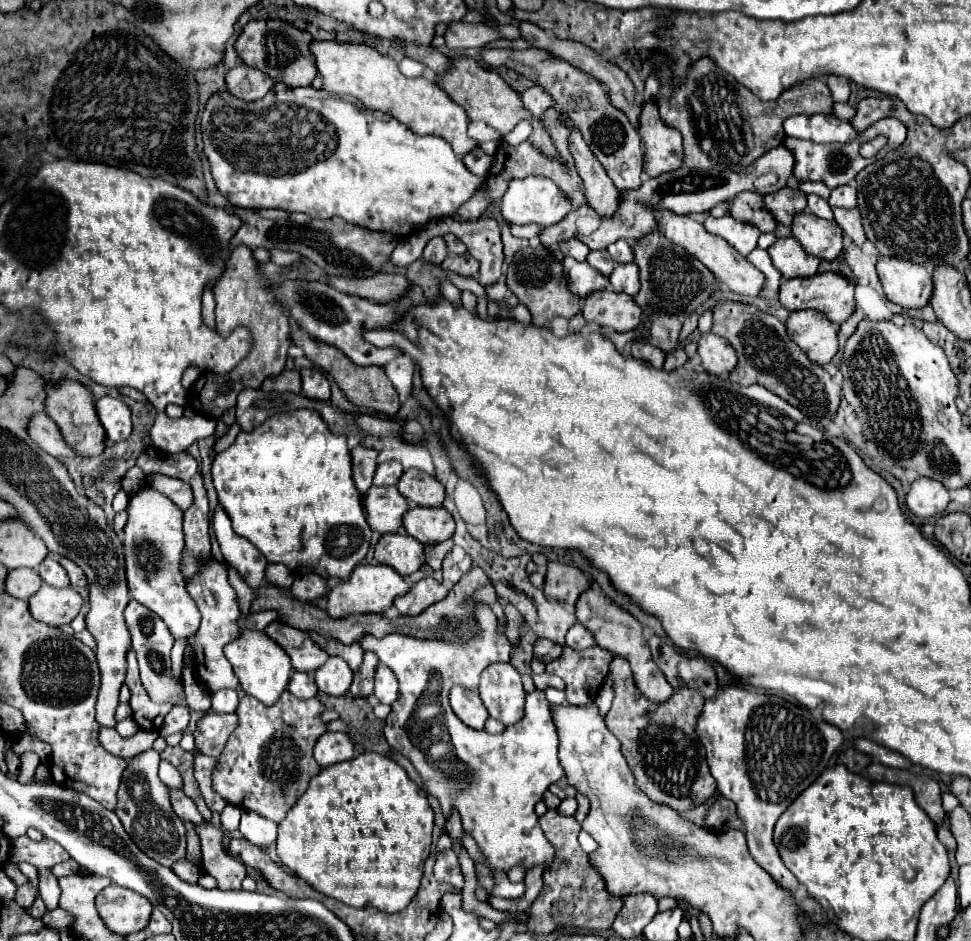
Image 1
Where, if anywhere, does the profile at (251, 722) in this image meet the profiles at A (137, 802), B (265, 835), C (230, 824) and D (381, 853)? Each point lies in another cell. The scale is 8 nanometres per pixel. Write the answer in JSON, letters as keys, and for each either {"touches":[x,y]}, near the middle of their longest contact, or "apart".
{"A":"apart","B":{"touches":[259,815]},"C":{"touches":[234,805]},"D":{"touches":[300,797]}}

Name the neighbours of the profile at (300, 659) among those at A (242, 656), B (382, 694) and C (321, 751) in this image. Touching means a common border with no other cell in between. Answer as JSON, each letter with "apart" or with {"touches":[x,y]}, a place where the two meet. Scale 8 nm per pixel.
{"A":{"touches":[281,647]},"B":"apart","C":"apart"}

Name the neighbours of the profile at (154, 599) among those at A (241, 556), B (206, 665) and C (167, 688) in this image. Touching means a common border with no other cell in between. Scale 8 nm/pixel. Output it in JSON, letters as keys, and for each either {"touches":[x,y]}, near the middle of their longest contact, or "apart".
{"A":"apart","B":{"touches":[196,606]},"C":{"touches":[156,614]}}

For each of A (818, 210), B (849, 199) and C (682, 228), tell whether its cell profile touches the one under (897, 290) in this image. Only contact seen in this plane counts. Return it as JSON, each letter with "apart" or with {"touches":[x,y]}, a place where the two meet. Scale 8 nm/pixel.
{"A":"apart","B":"apart","C":"apart"}

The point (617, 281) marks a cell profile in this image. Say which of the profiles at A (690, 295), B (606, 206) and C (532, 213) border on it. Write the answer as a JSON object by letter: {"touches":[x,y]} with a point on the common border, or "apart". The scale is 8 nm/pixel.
{"A":{"touches":[638,278]},"B":"apart","C":"apart"}

